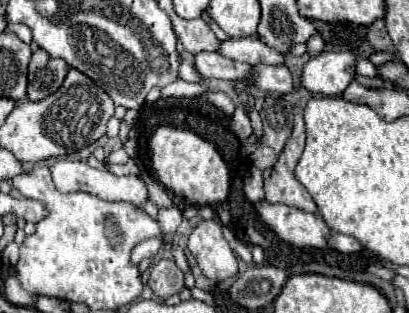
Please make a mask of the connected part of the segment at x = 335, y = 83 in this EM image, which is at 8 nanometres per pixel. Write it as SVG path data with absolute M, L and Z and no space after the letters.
M354 51L320 53L304 65L302 83L312 93L342 95L344 89L356 79L358 55Z

